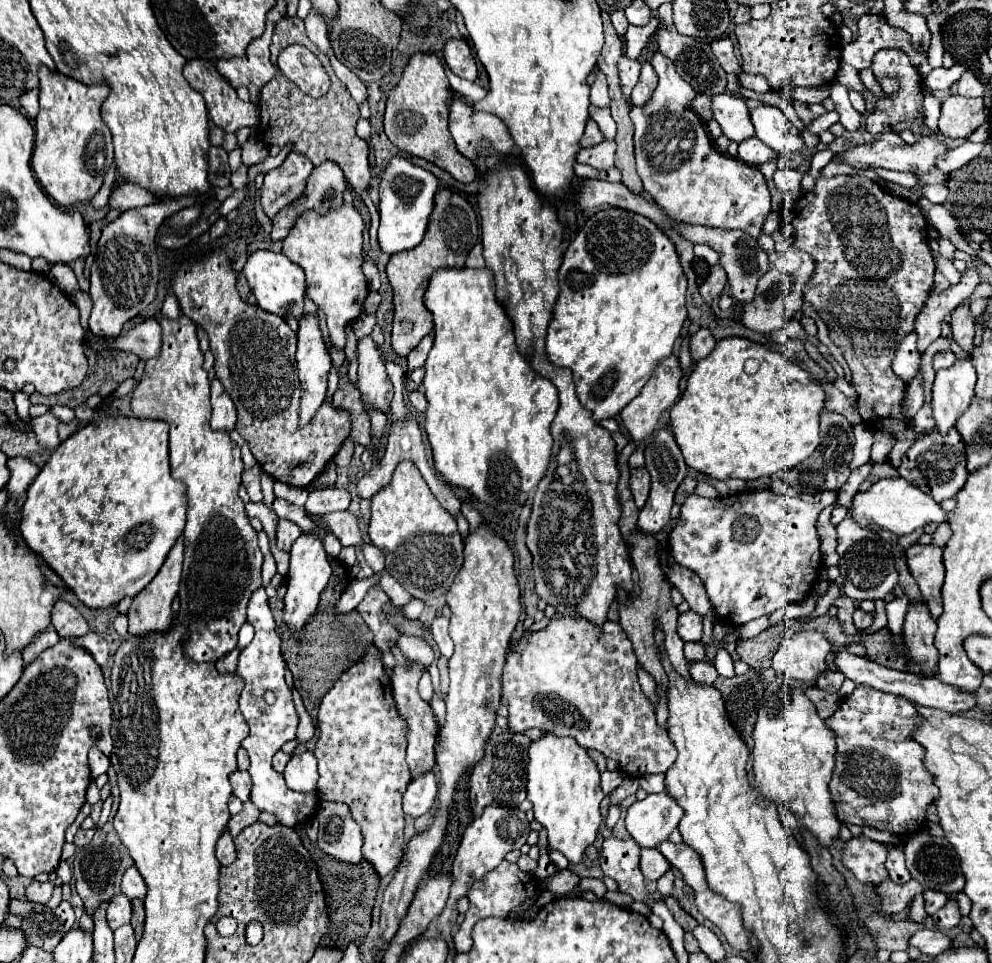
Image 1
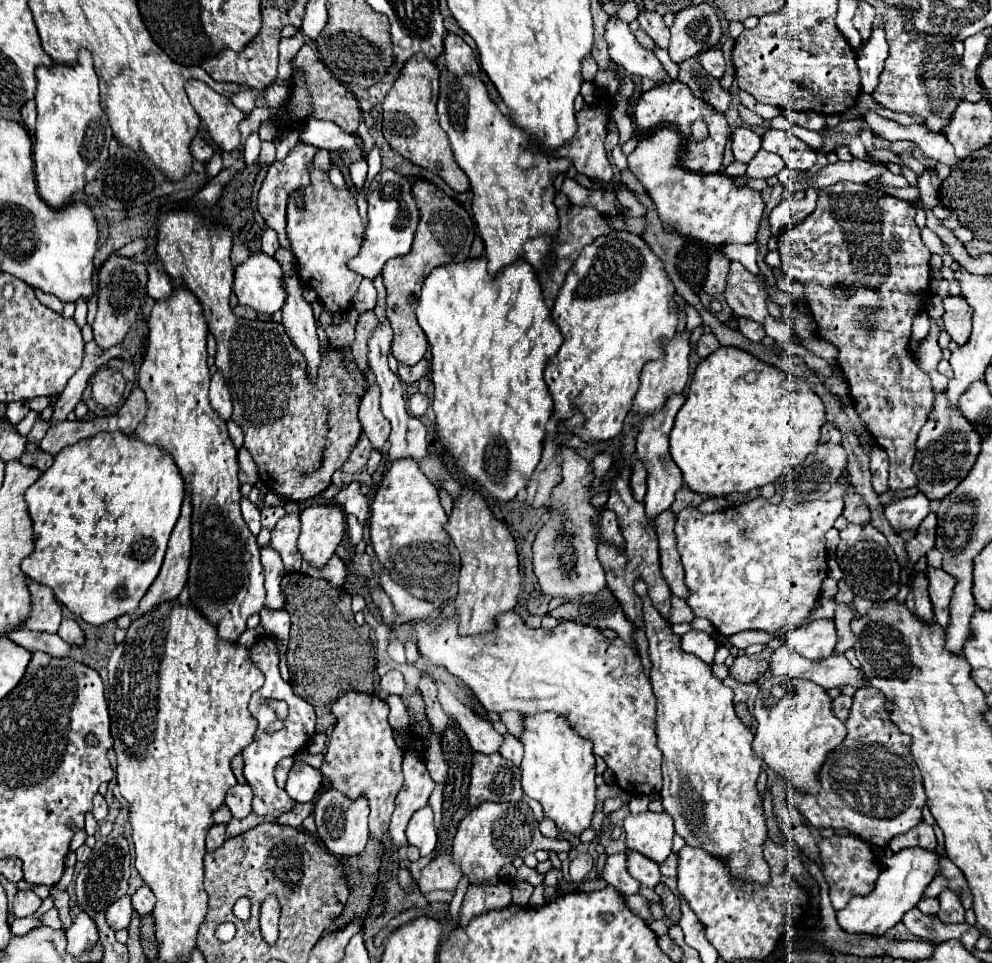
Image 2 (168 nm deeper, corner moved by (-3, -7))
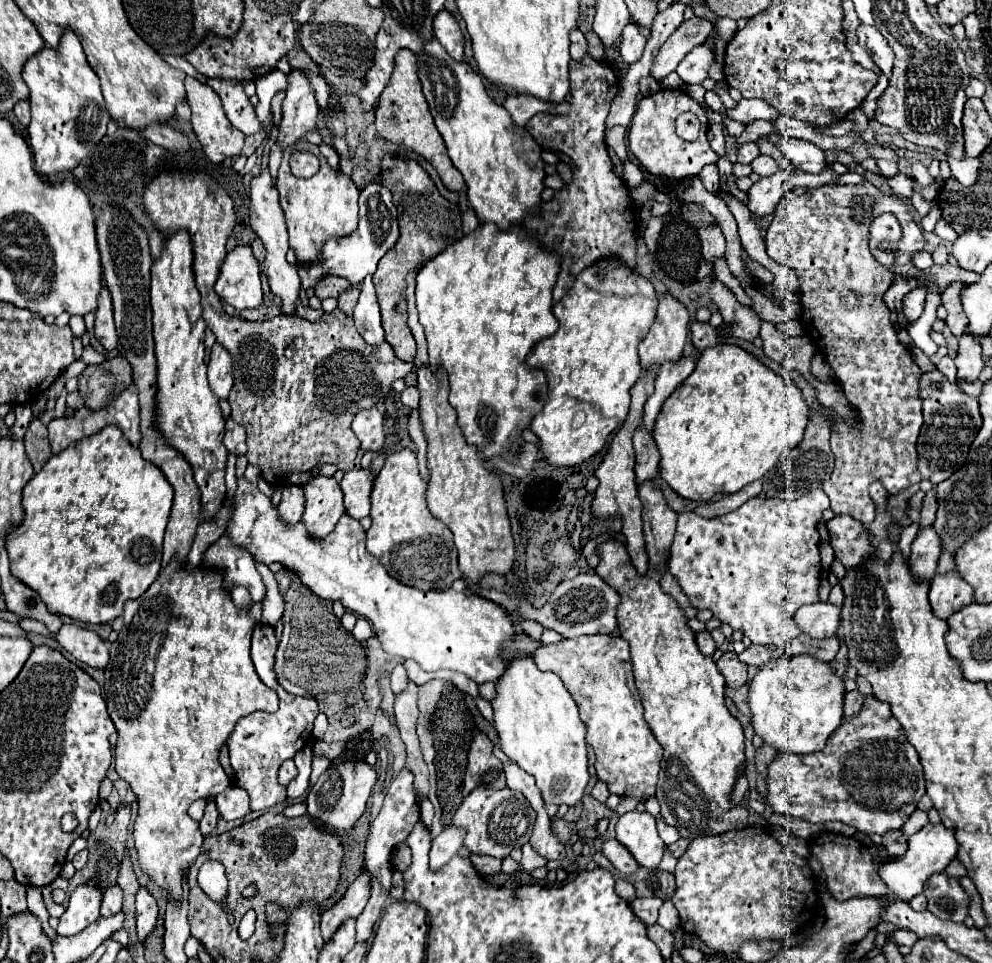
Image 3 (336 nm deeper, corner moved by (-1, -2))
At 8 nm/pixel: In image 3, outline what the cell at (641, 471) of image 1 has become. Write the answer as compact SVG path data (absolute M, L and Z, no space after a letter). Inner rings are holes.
M644 425L634 431L634 449L636 449L636 483L654 479L658 473L658 449L650 433L644 431Z

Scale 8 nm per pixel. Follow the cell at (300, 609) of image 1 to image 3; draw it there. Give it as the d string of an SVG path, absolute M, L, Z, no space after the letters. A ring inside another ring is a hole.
M314 475L308 483L304 483L306 495L306 511L302 521L310 535L326 537L334 531L334 525L344 515L346 507L342 503L342 489L334 477Z

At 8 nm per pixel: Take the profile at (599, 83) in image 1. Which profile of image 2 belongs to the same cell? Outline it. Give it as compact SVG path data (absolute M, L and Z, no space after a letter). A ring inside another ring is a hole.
M588 56L588 58L584 60L584 68L582 68L582 76L584 76L584 80L586 80L586 82L594 82L596 74L598 74L598 64L594 62L594 58L592 58L592 56Z

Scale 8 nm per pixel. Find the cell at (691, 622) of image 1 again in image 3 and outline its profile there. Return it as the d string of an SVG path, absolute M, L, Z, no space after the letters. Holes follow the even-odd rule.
M708 631L698 633L698 635L696 635L696 643L698 643L698 649L700 649L704 655L714 655L714 651L716 651L716 643L714 643L714 639L710 637Z

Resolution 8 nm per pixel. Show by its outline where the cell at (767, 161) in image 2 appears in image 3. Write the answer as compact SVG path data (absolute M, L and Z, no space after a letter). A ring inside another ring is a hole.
M758 155L754 161L752 161L752 169L754 173L758 173L760 177L768 177L768 175L774 175L778 171L778 163L768 157L768 155Z

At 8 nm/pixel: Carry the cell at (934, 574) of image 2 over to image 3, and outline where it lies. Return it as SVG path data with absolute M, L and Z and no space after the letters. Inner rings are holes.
M956 573L936 575L930 585L930 605L936 617L948 619L952 613L972 603L972 587Z

